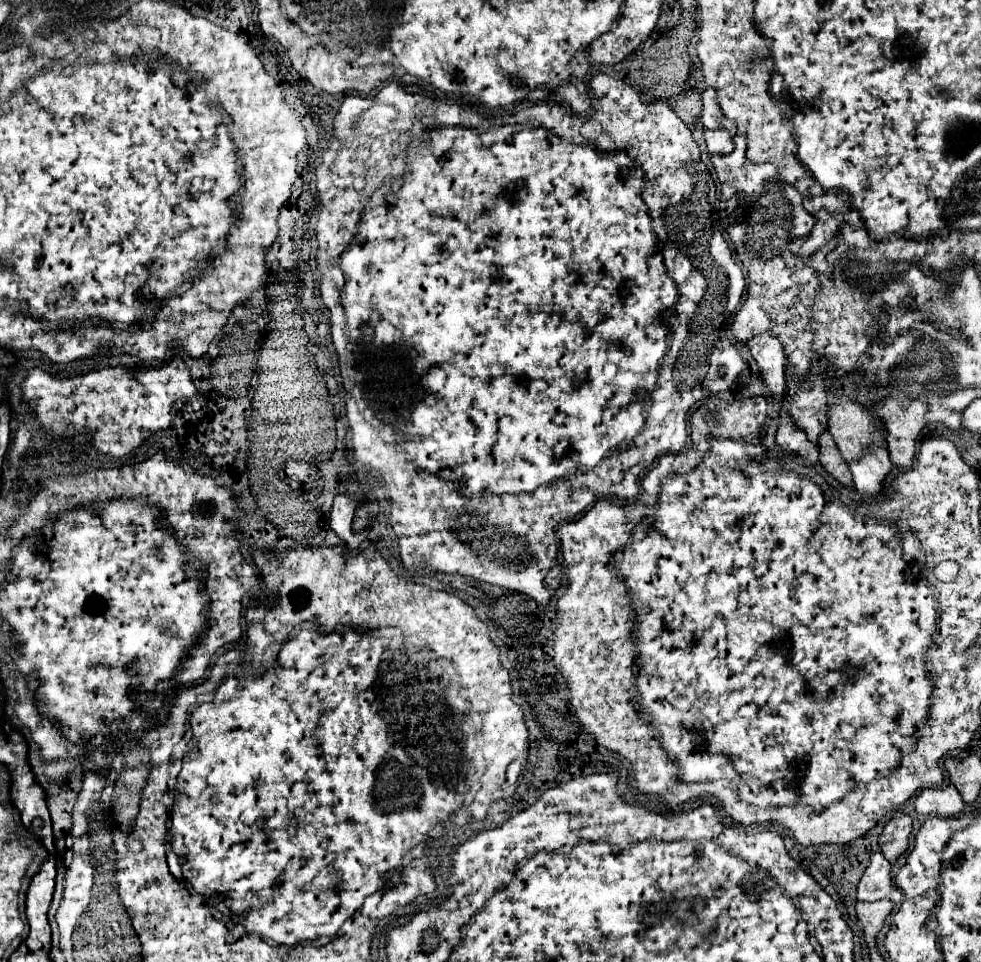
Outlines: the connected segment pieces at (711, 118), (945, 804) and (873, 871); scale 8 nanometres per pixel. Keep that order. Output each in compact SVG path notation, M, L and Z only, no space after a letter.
M707 88L703 92L703 114L701 114L701 122L707 130L715 130L715 128L727 128L731 132L731 136L735 136L735 122L731 122L727 116L721 114L719 104L715 102L715 90Z
M953 784L943 788L927 788L915 798L915 810L919 814L941 814L955 816L963 810L965 802L961 800L957 788Z
M875 852L857 886L857 900L883 900L883 898L897 904L903 900L903 894L893 884L891 864L881 852Z

